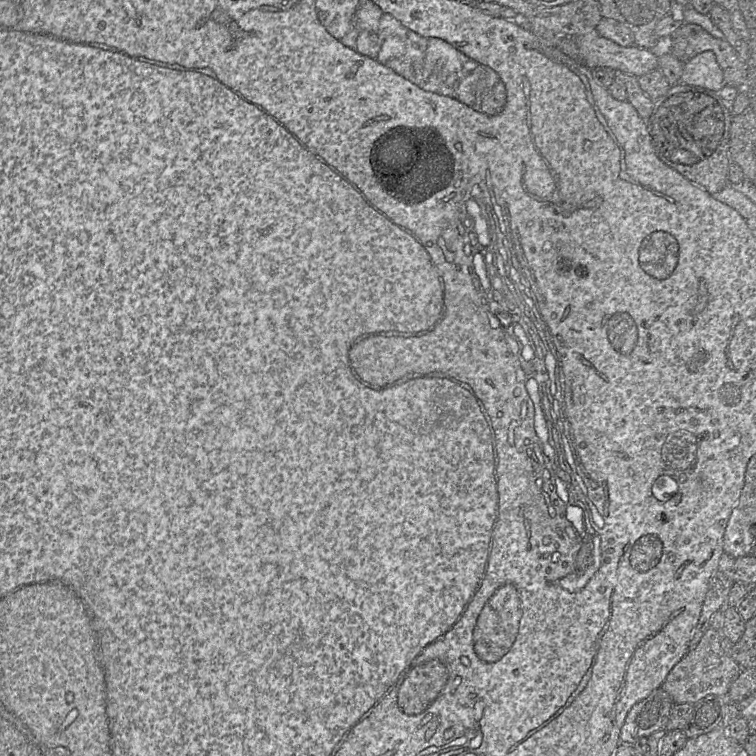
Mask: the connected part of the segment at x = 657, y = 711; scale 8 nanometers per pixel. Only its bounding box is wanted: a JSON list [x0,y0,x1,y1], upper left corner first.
[620,687,674,745]

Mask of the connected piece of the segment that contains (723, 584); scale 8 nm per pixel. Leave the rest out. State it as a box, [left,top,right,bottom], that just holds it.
[689,570,734,650]

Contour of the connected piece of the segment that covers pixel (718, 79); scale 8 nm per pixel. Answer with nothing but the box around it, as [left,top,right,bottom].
[680,52,726,93]

